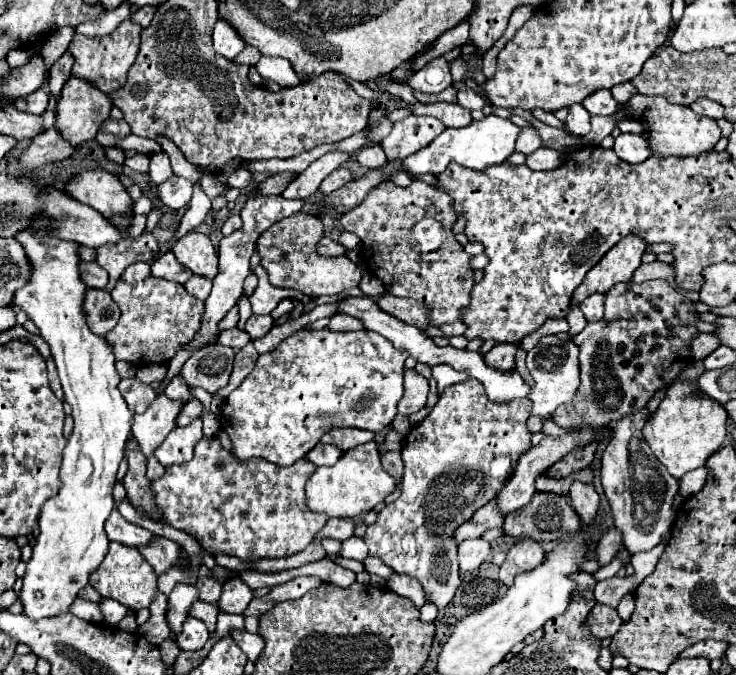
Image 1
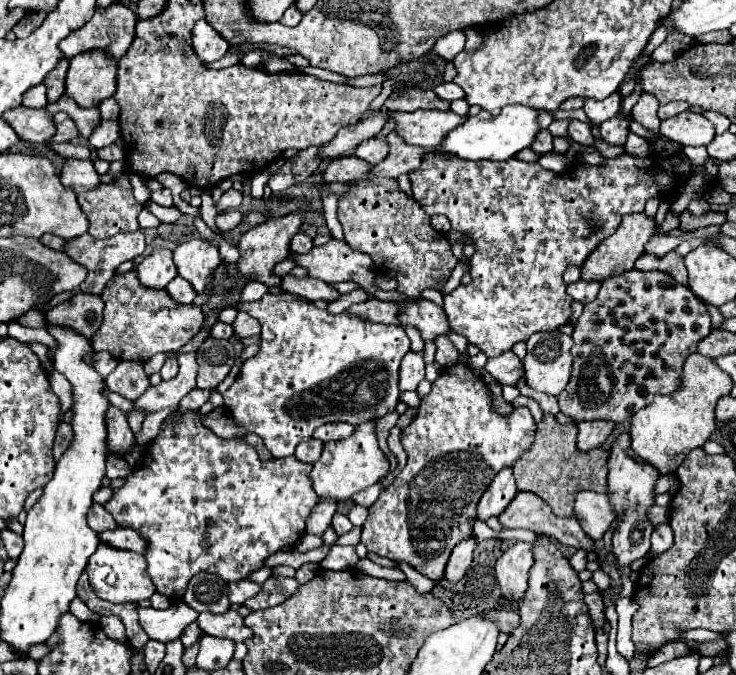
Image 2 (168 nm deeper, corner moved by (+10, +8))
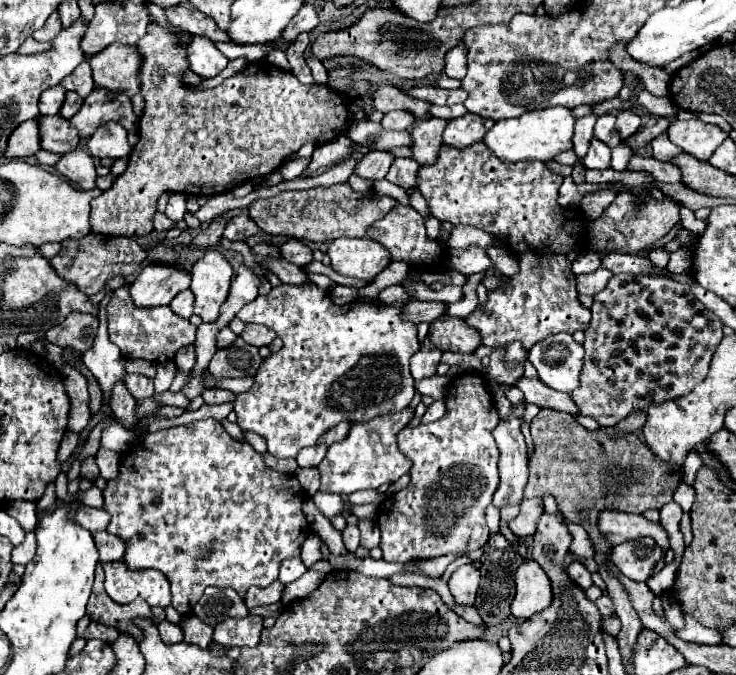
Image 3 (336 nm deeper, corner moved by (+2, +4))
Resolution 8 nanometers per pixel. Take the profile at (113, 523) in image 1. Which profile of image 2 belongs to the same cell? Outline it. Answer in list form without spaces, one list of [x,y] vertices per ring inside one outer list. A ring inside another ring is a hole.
[[[94,504],[92,506],[92,510],[88,512],[88,524],[96,532],[106,532],[106,530],[116,530],[118,528],[114,518],[104,510],[102,504]]]

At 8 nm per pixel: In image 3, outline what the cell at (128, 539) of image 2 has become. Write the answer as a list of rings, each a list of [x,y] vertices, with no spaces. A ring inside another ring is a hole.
[[[94,532],[92,538],[94,538],[94,544],[100,552],[100,562],[122,560],[124,544],[120,540],[114,540],[114,536],[110,536],[108,532]]]

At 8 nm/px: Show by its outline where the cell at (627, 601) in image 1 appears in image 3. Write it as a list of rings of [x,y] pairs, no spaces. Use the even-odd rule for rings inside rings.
[[[650,538],[618,544],[612,550],[612,562],[630,580],[648,580],[662,556],[664,550],[658,548]]]

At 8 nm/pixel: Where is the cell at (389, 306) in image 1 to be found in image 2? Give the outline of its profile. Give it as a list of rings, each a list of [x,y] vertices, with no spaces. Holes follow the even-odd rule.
[[[420,298],[416,302],[398,300],[396,304],[400,308],[398,310],[400,326],[418,328],[424,340],[434,340],[438,334],[446,334],[450,330],[450,326],[446,324],[444,310],[426,298]]]

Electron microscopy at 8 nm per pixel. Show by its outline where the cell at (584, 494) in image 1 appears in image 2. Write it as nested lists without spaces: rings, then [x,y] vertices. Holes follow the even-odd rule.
[[[582,490],[576,494],[574,500],[574,516],[578,518],[582,530],[592,540],[598,540],[610,528],[614,520],[614,510],[610,508],[606,494]]]

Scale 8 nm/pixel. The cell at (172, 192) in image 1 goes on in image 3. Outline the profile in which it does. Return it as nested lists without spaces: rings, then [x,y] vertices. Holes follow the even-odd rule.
[[[174,194],[174,196],[170,198],[164,214],[166,214],[170,220],[174,220],[174,222],[182,222],[184,212],[186,212],[186,200],[184,200],[184,196],[182,196],[182,194]]]

